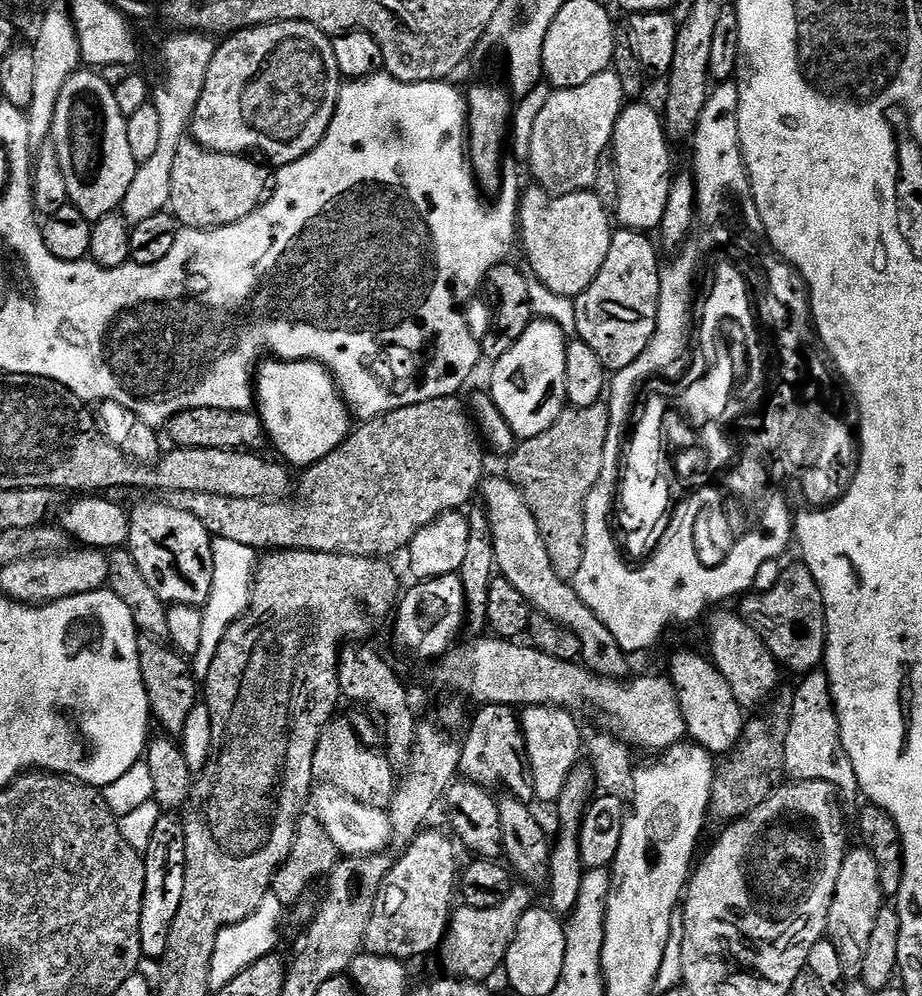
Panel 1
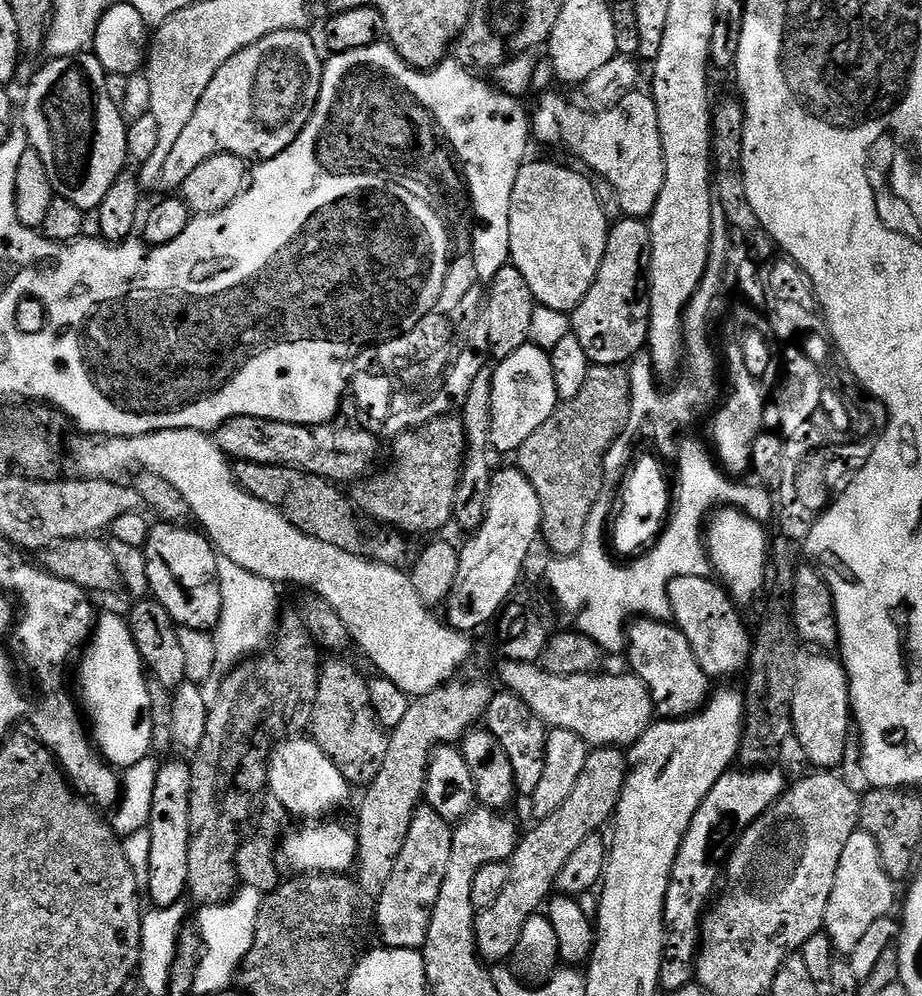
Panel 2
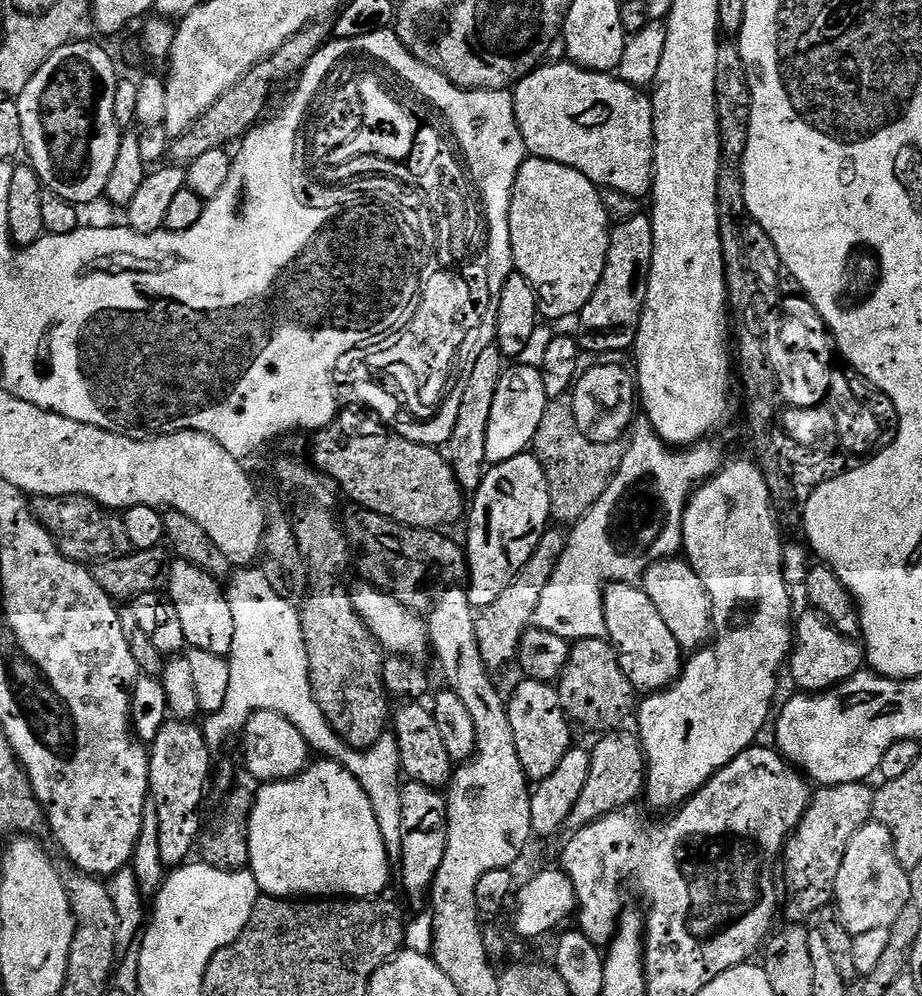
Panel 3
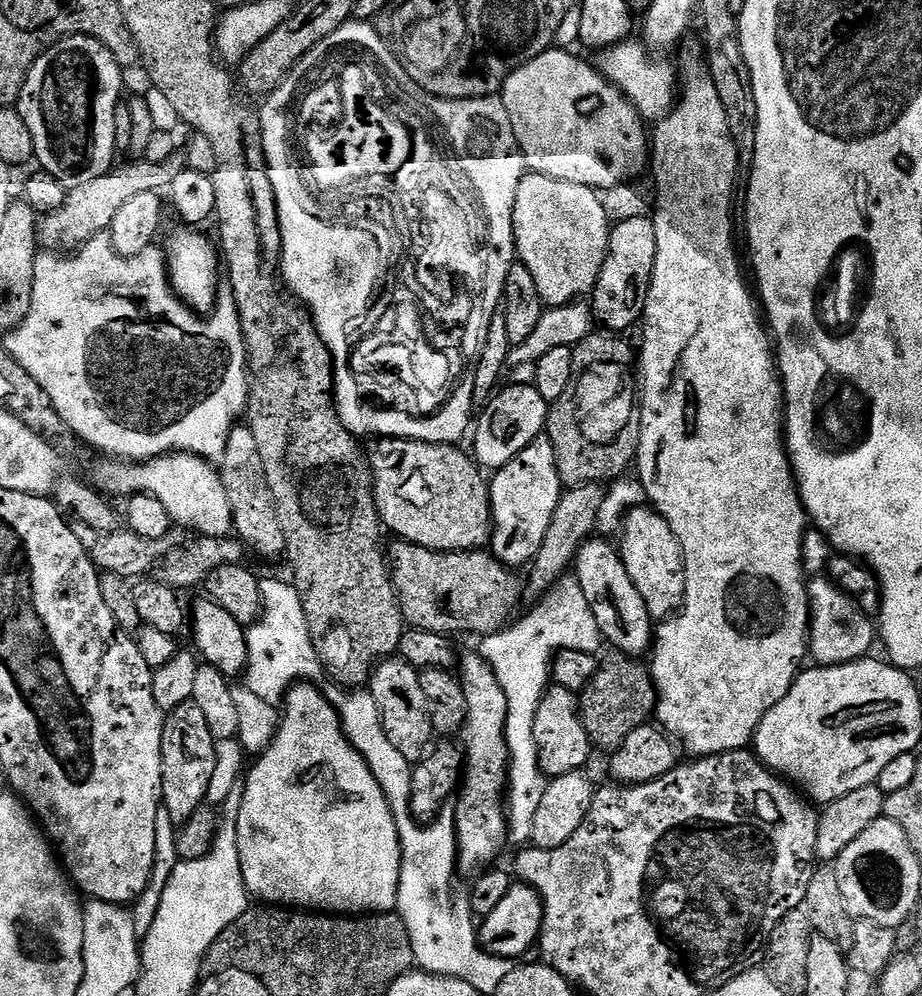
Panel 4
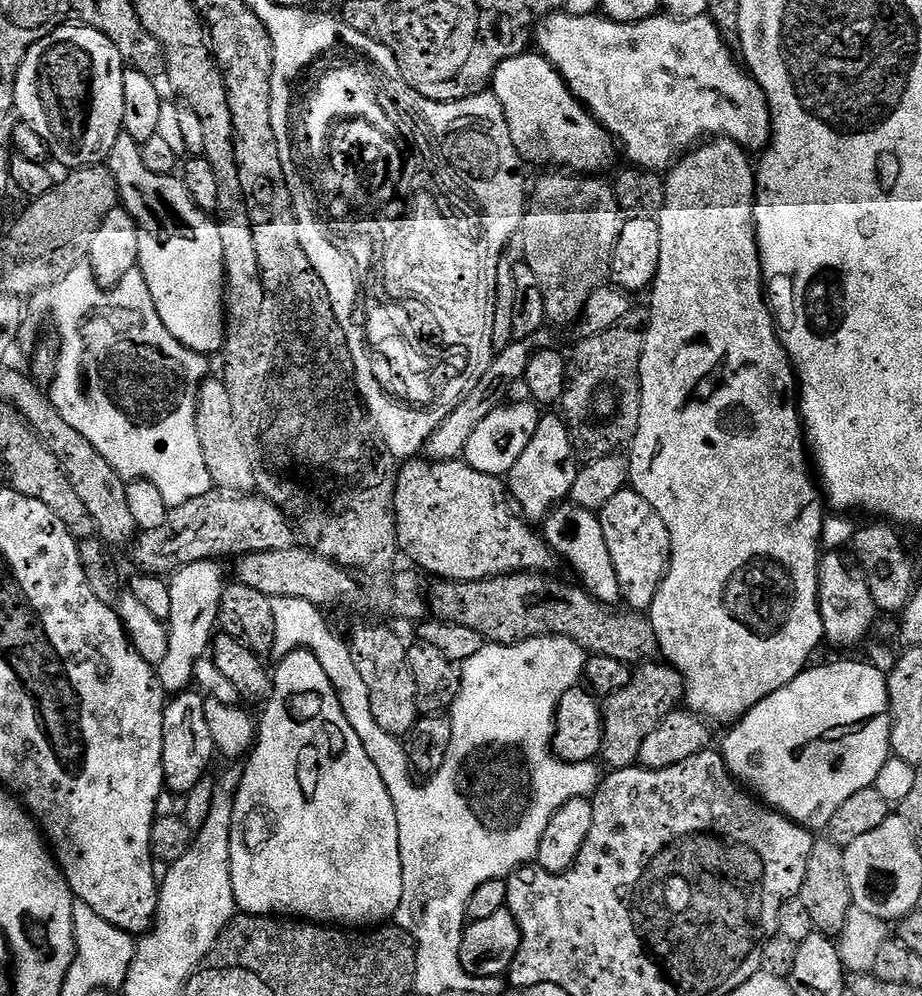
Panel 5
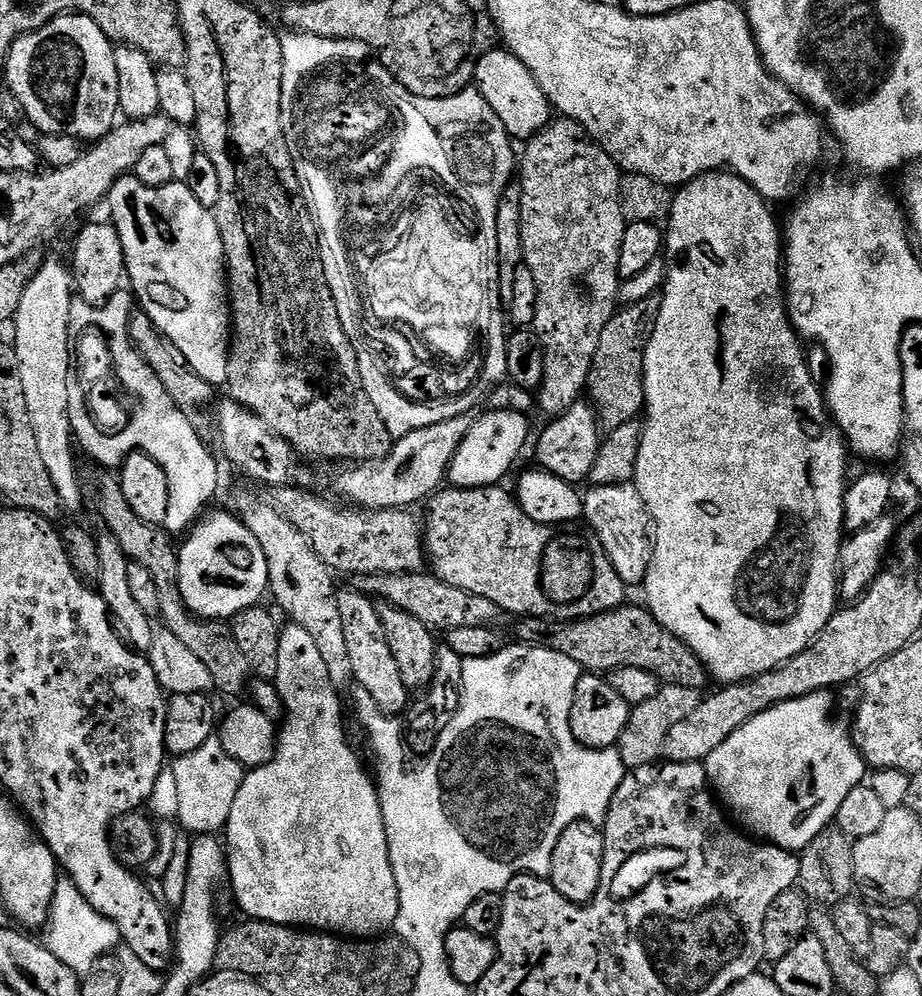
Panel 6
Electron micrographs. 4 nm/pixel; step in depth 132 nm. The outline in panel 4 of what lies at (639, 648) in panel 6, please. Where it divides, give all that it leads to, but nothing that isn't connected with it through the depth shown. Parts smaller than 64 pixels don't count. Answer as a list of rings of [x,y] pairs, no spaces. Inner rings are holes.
[[[399,538],[391,542],[392,545],[387,545],[386,555],[390,561],[392,585],[396,587],[396,597],[400,599],[400,612],[404,616],[405,625],[413,629],[443,634],[477,632],[477,637],[483,638],[509,627],[510,621],[517,615],[516,607],[520,604],[520,592],[522,596],[521,577],[519,580],[516,577],[519,575],[501,560],[496,559],[491,551],[439,552],[426,550],[426,546],[411,544]]]

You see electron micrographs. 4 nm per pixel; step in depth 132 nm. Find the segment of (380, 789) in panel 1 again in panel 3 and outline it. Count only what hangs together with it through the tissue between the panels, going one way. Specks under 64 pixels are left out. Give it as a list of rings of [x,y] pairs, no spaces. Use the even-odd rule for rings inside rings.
[[[284,456],[276,464],[276,476],[280,484],[292,495],[292,504],[296,507],[296,516],[292,520],[292,529],[298,538],[298,550],[306,558],[308,567],[308,591],[299,609],[302,638],[306,642],[308,655],[308,677],[312,683],[312,696],[318,702],[322,714],[334,726],[351,748],[370,748],[385,739],[384,727],[390,724],[390,693],[383,682],[383,664],[386,656],[379,642],[372,637],[368,627],[356,612],[350,588],[344,585],[340,575],[348,568],[350,545],[348,535],[344,532],[341,517],[336,517],[335,508],[342,501],[341,493],[325,472],[319,472],[311,463],[303,464],[292,456]]]

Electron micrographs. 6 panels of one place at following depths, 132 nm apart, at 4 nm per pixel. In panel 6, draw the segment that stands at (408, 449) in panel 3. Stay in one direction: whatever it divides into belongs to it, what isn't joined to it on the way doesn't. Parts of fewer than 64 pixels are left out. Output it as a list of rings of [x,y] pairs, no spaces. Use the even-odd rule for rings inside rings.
[[[444,486],[427,501],[428,521],[425,519],[422,527],[424,530],[424,550],[427,563],[430,565],[431,575],[437,576],[438,579],[450,586],[458,586],[458,590],[470,590],[470,594],[478,594],[481,598],[490,598],[490,602],[494,602],[494,606],[498,606],[501,613],[513,612],[516,618],[551,618],[561,622],[571,622],[581,620],[587,616],[597,616],[603,612],[612,612],[625,603],[624,592],[626,592],[626,586],[622,582],[622,578],[618,578],[618,570],[614,570],[614,566],[610,562],[606,550],[600,545],[597,536],[588,530],[571,532],[573,529],[568,526],[556,527],[534,522],[534,518],[530,518],[520,509],[519,499],[511,491],[509,492],[504,489],[504,486],[490,488]]]

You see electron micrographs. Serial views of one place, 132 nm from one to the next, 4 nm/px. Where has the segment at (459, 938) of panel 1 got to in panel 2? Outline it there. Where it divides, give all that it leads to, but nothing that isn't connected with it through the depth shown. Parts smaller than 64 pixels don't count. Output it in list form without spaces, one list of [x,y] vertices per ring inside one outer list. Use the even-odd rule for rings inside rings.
[[[616,746],[593,747],[570,798],[566,798],[550,818],[536,820],[533,828],[519,837],[510,861],[510,882],[506,882],[494,906],[476,913],[476,947],[481,960],[496,966],[511,957],[526,922],[537,915],[553,895],[556,879],[562,874],[570,854],[574,854],[588,836],[597,835],[600,827],[615,817],[630,767],[629,757],[620,752],[623,751]]]

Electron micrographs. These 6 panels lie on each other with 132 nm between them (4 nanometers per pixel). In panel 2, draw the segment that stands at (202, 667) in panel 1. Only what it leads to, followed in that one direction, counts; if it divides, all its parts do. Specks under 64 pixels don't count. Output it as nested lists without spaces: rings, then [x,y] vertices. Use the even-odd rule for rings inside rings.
[[[220,556],[218,562],[218,582],[222,590],[222,614],[214,629],[214,658],[217,673],[227,674],[245,658],[255,657],[269,647],[278,628],[276,611],[280,604],[276,601],[277,585],[258,574],[250,574],[250,570],[242,570],[242,566],[230,562],[225,556]]]

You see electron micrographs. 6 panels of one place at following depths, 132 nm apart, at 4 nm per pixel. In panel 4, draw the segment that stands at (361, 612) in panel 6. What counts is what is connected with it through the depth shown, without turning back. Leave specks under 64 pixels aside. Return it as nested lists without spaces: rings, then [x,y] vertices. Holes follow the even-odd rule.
[[[401,658],[381,660],[372,671],[370,691],[380,711],[380,731],[383,739],[388,740],[390,746],[394,746],[398,754],[402,754],[404,760],[423,760],[433,743],[434,733],[426,693],[422,690],[420,672]]]

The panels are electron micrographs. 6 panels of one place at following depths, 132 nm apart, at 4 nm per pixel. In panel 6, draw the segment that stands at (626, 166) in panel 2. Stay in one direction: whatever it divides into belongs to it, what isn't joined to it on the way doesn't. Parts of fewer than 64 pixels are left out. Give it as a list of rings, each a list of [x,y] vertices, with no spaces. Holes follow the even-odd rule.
[[[507,50],[487,52],[479,60],[476,64],[474,87],[482,94],[482,98],[486,98],[486,102],[490,102],[490,110],[498,114],[502,126],[506,126],[513,141],[531,140],[553,119],[554,109],[546,94],[542,94],[542,86],[538,86],[534,74],[526,70],[524,63]]]

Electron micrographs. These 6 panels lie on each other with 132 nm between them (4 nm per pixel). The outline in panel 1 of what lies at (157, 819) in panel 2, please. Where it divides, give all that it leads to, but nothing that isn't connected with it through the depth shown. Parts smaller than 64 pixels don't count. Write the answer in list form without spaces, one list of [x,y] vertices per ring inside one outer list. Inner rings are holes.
[[[163,814],[158,818],[150,846],[142,854],[146,866],[146,890],[142,898],[140,941],[144,956],[156,961],[164,955],[170,938],[170,926],[174,926],[174,918],[178,918],[178,906],[182,906],[182,890],[186,890],[184,824],[172,816],[175,815]]]

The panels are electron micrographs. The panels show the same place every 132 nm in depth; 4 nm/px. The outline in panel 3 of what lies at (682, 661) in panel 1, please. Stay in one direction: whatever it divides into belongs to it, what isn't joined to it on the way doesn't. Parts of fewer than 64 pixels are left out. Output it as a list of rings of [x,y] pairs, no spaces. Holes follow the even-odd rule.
[[[635,583],[607,585],[604,590],[604,613],[607,639],[615,648],[618,662],[633,689],[644,694],[663,692],[680,679],[682,649],[678,639],[671,634],[665,619],[658,614],[657,607],[644,592],[643,587]]]

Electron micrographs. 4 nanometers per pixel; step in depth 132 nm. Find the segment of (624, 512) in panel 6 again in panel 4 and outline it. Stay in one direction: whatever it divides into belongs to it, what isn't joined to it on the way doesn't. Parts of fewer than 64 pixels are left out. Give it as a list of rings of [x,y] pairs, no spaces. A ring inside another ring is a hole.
[[[641,506],[628,511],[628,515],[622,521],[622,531],[619,536],[618,551],[626,566],[626,574],[630,574],[630,582],[638,586],[638,594],[641,594],[642,600],[646,602],[649,614],[654,620],[669,619],[683,605],[685,592],[684,551],[673,528],[670,527],[668,520],[655,509]]]

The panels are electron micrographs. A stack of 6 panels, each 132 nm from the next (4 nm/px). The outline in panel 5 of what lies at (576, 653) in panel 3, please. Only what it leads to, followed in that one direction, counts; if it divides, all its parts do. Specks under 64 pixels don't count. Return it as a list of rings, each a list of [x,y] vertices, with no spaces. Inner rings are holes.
[[[644,662],[633,671],[630,682],[622,686],[613,696],[607,697],[602,704],[602,715],[604,718],[604,747],[602,749],[602,760],[609,765],[609,769],[633,767],[640,759],[642,742],[658,730],[658,726],[669,716],[671,712],[677,711],[685,703],[686,693],[684,690],[684,679],[682,674],[678,674],[676,669],[667,662],[652,664],[656,662]]]

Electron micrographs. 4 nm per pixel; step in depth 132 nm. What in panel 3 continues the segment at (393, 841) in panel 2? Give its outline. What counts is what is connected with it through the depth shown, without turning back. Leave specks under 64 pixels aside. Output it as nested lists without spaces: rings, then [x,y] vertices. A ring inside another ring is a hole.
[[[549,527],[548,531],[542,534],[542,542],[538,542],[534,554],[530,554],[526,566],[522,566],[522,570],[518,570],[518,578],[514,578],[514,582],[510,582],[510,586],[506,586],[502,595],[496,601],[490,602],[490,606],[479,609],[476,618],[476,633],[480,643],[480,653],[489,669],[504,668],[511,660],[513,663],[517,659],[520,639],[529,628],[533,627],[538,602],[542,602],[542,594],[546,590],[567,544],[567,535],[559,527]]]

